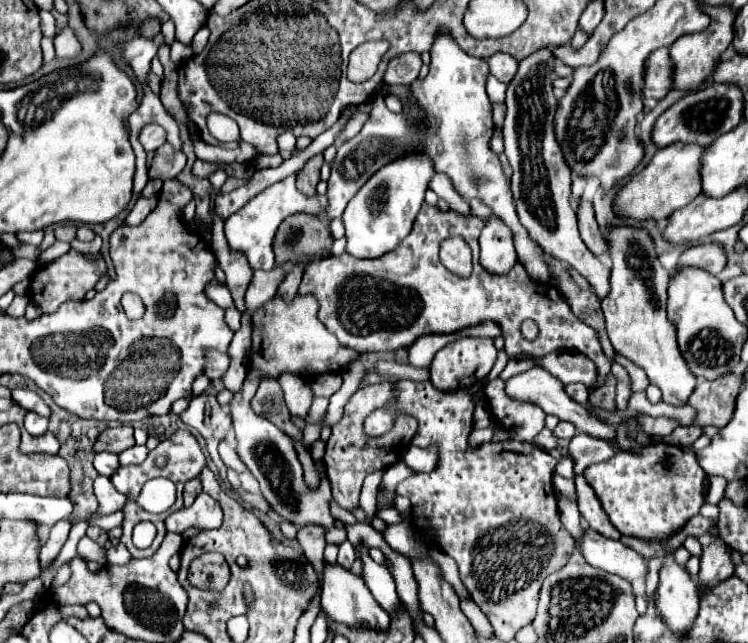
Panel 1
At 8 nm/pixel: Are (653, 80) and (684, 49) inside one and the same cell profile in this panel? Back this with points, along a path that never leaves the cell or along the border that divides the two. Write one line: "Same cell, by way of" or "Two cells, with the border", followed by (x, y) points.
Two cells, with the border (668, 49), (670, 52), (670, 59), (672, 60), (674, 66), (673, 88)

